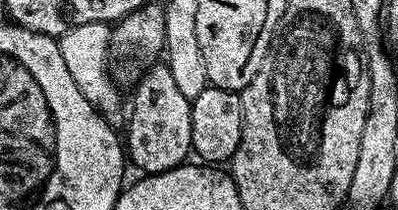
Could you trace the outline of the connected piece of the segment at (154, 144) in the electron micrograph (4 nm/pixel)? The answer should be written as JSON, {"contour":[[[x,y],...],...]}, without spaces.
{"contour":[[[167,64],[153,65],[134,87],[133,93],[134,103],[132,105],[131,102],[126,121],[128,135],[124,137],[129,162],[149,176],[165,173],[183,164],[192,148],[192,104],[174,84],[174,75],[170,75]]]}

